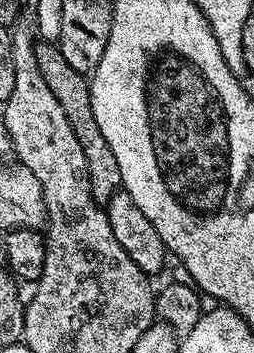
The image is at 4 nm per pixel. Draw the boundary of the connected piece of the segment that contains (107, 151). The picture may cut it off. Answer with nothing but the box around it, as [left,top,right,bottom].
[35,41,121,204]

